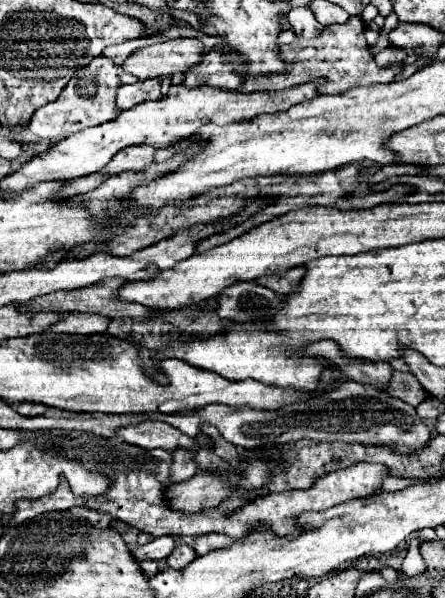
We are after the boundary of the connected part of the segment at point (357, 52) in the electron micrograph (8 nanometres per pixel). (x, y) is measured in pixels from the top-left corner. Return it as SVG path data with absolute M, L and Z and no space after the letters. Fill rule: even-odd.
M349 17L343 25L329 25L323 29L323 35L315 39L303 39L297 37L291 45L281 47L281 57L285 61L309 61L313 77L325 77L327 85L321 87L321 93L345 93L347 89L361 87L361 85L373 85L373 83L391 83L395 77L403 71L403 65L387 65L379 67L365 45L363 37L363 21L361 17Z

